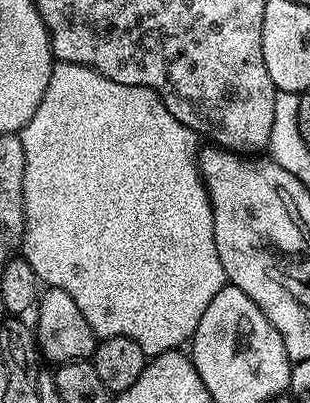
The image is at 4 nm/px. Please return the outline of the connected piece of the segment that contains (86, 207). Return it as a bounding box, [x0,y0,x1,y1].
[19,62,227,354]

